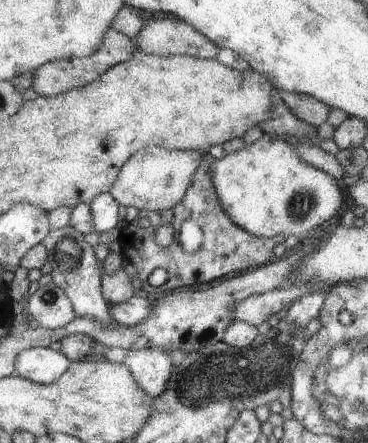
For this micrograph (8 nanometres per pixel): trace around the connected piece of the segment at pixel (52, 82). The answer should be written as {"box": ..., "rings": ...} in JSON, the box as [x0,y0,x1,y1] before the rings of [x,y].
{"box":[32,27,137,96],"rings":[[[113,27],[107,28],[107,32],[105,32],[105,36],[103,36],[103,44],[101,44],[101,48],[99,48],[95,54],[86,57],[73,57],[69,60],[49,61],[43,64],[43,66],[39,66],[39,68],[33,71],[32,87],[35,92],[39,92],[39,94],[49,94],[49,96],[61,94],[65,92],[65,90],[79,88],[100,77],[101,74],[107,72],[107,70],[115,66],[115,64],[129,60],[136,51],[137,46],[135,46],[135,42],[133,42],[131,37],[117,32]]]}

